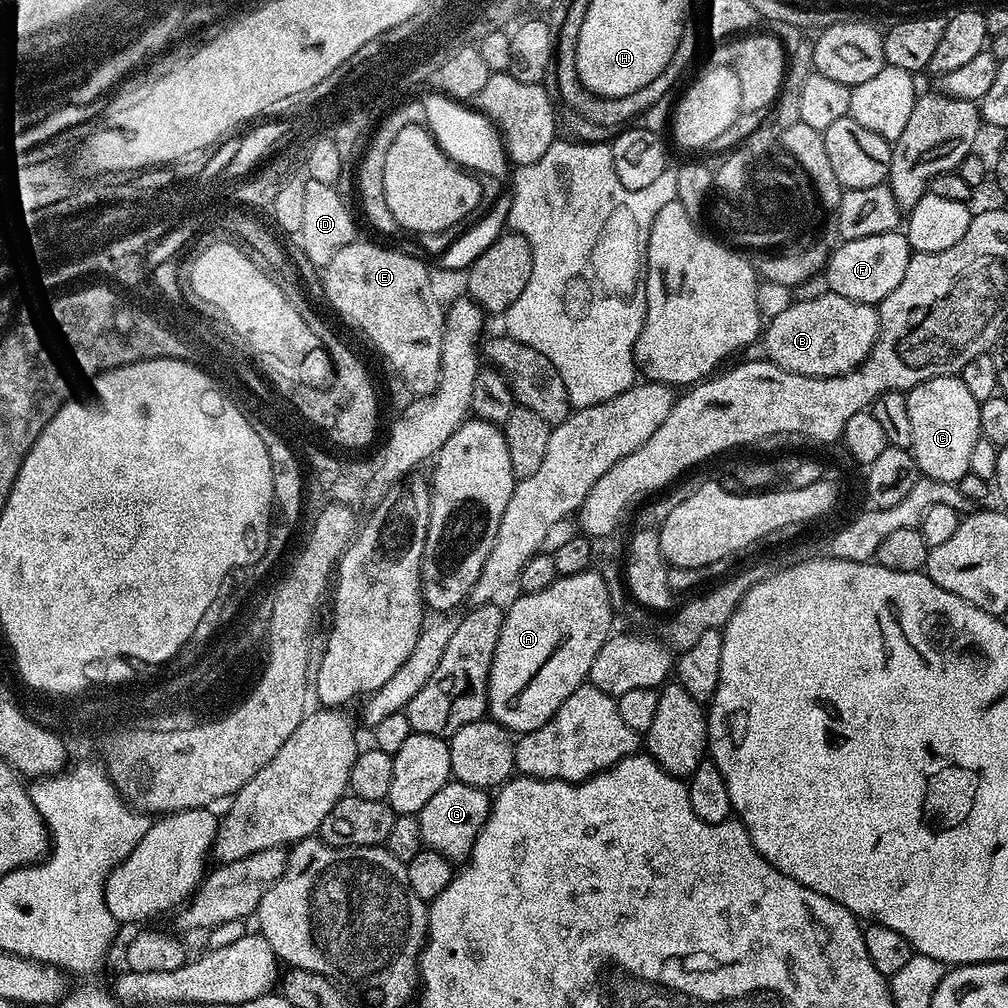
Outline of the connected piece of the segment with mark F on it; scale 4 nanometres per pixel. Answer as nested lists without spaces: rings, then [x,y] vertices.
[[[900,230],[837,243],[823,269],[824,276],[828,279],[828,290],[854,302],[879,305],[886,294],[890,294],[890,290],[896,289],[898,282],[902,282],[912,254],[907,235]]]

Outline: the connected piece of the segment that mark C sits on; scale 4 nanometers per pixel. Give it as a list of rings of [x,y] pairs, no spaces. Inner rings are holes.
[[[959,375],[954,376],[939,376],[938,378],[930,378],[926,382],[922,382],[918,386],[907,389],[906,395],[908,401],[906,402],[906,410],[910,414],[910,427],[912,432],[912,446],[911,454],[916,459],[916,467],[920,476],[929,476],[938,482],[950,482],[951,484],[959,484],[961,478],[968,473],[970,466],[970,454],[974,451],[974,442],[981,440],[980,434],[980,401],[975,400],[970,394],[970,390],[966,390],[966,382],[960,380]]]

